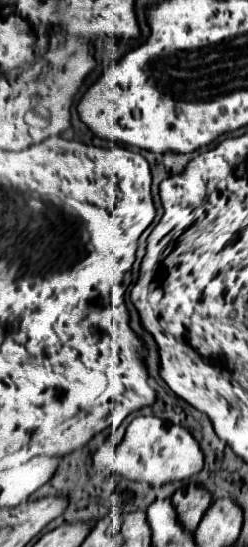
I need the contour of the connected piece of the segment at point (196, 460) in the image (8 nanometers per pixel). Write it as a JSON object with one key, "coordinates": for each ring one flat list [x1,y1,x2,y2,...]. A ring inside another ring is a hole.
{"coordinates":[[147,416,147,418,135,418,129,424,123,442,117,448,111,442,103,444,93,456,91,472,95,476,113,474,125,480,137,480,137,482,149,482,153,486,163,486,171,480,189,478,197,474,201,468,203,468,203,452,187,428,171,426,161,418]]}

